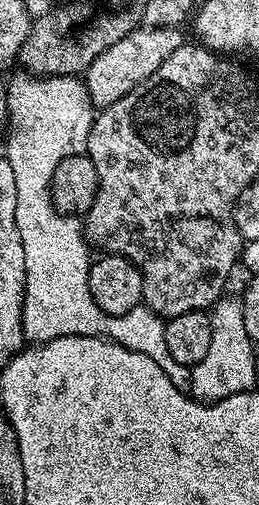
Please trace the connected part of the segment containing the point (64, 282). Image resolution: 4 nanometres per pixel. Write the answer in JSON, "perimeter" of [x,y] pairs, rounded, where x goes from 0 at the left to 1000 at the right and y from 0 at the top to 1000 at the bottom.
{"perimeter":[[[73,354],[73,440],[81,485],[97,493],[97,572],[89,574],[89,667],[108,681],[181,679],[220,667],[340,663],[432,671],[486,687],[506,681],[494,624],[409,624],[344,580],[344,541],[359,519],[328,450],[293,428],[239,426],[197,396],[197,368]]]}

